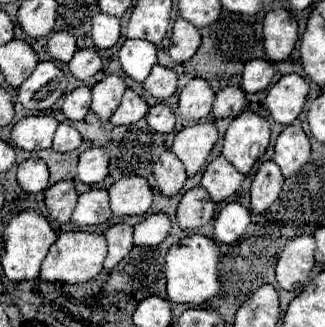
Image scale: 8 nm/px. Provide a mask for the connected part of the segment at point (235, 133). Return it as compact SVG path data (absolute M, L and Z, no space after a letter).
M242 112L230 122L224 134L222 156L232 162L238 172L248 174L256 160L266 152L268 142L270 124L254 112Z

